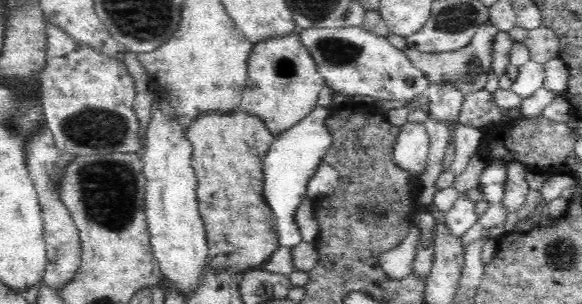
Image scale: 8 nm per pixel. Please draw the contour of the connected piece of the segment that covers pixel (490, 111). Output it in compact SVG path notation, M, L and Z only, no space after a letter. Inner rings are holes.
M483 89L466 96L459 121L463 126L480 129L485 125L499 123L503 113L504 110L494 103L491 93Z

